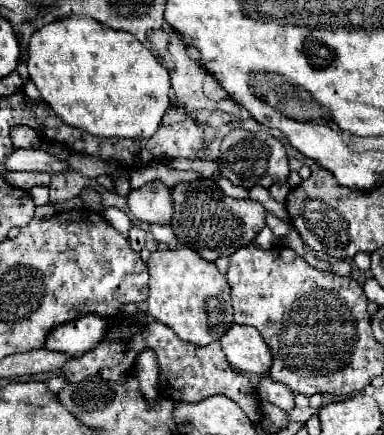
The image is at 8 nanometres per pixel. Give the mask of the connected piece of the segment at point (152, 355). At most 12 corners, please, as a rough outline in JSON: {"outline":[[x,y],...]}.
{"outline":[[140,352],[134,368],[146,400],[156,400],[156,352]]}

